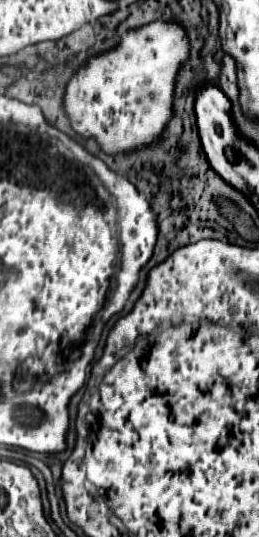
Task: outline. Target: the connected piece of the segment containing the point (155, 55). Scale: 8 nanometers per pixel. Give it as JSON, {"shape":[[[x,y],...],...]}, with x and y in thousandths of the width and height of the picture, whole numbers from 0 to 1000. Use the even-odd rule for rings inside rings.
{"shape":[[[587,39],[571,47],[494,54],[432,91],[340,106],[340,114],[317,117],[255,155],[239,196],[278,240],[324,259],[363,259],[378,274],[425,289],[502,285],[541,270],[602,266],[664,218],[680,140],[726,106],[734,73],[687,39]]]}

